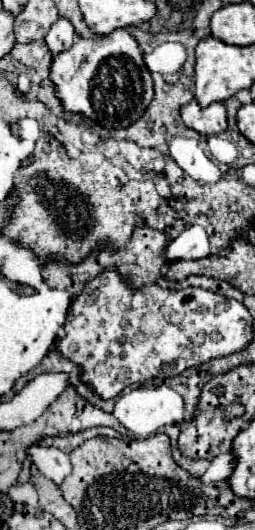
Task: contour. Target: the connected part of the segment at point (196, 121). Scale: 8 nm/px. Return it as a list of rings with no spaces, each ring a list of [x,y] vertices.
[[[191,100],[181,108],[181,118],[187,128],[203,134],[213,136],[227,130],[227,110],[223,102],[213,102],[207,108],[201,108],[197,100]]]

